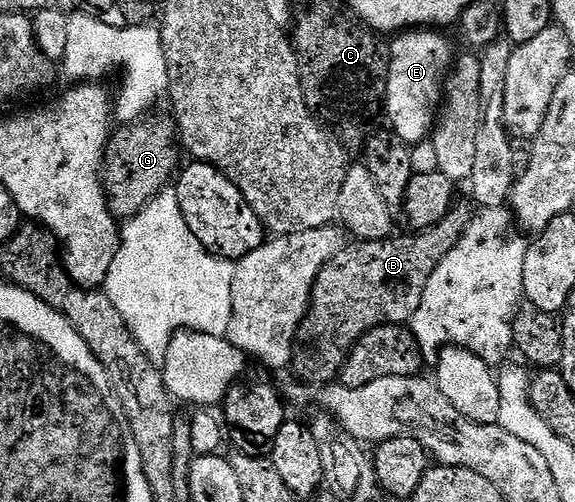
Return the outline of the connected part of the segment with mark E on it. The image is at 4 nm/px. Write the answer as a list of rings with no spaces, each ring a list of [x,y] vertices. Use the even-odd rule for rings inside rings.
[[[410,28],[398,33],[387,50],[389,75],[383,114],[386,119],[389,117],[393,133],[410,144],[426,141],[432,135],[443,105],[445,83],[453,69],[455,53],[441,34],[444,33],[433,28]]]

